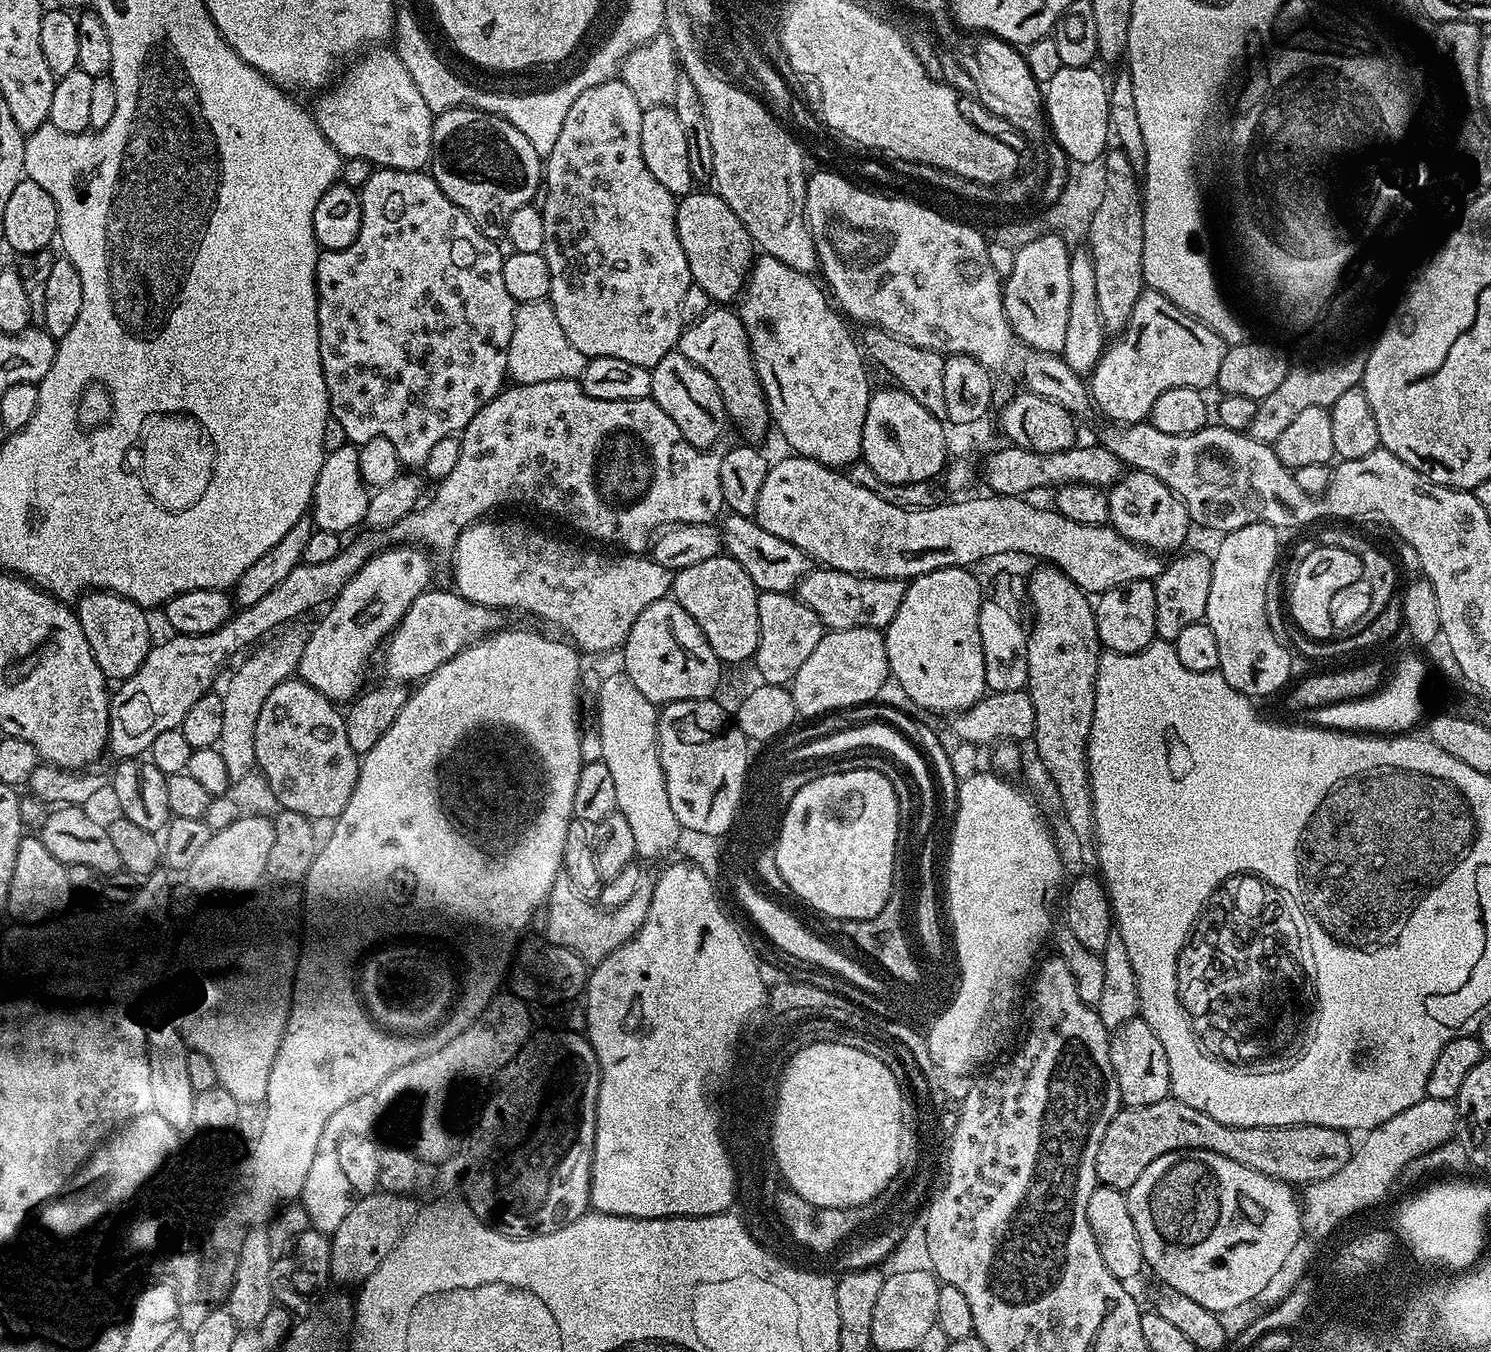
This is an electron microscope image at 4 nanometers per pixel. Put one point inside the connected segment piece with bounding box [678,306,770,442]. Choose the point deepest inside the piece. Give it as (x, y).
(718, 342)

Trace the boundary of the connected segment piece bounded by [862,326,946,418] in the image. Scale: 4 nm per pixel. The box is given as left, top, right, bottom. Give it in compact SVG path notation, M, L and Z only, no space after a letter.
M868 326L863 329L863 332L862 348L867 359L873 365L876 363L882 371L889 372L896 379L893 380L895 387L910 394L910 398L914 398L914 402L918 402L924 409L930 410L930 414L941 418L946 417L946 393L942 387L945 357L929 348L914 346L881 328Z

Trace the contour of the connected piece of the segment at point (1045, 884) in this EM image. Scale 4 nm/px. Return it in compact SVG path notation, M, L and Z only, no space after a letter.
M977 771L970 778L959 781L959 796L957 798L957 814L952 828L952 845L948 848L948 916L952 919L952 936L956 939L954 955L959 962L964 963L964 989L960 991L960 1000L956 1000L955 1006L950 1006L946 1010L944 1020L931 1021L928 1032L928 1056L945 1072L948 1076L968 1076L971 1077L979 1064L987 1065L995 1061L1001 1055L1000 1051L1012 1040L1012 1007L1016 1004L1016 999L1020 996L1020 987L1025 987L1038 957L1041 955L1040 947L1044 943L1049 943L1053 935L1052 928L1052 908L1048 905L1048 895L1060 884L1060 879L1064 876L1064 864L1060 861L1060 852L1056 849L1056 840L1052 837L1052 832L1048 829L1046 821L1040 817L1040 808L1023 792L1020 788L1015 788L1011 784L1011 779L997 774L995 771Z

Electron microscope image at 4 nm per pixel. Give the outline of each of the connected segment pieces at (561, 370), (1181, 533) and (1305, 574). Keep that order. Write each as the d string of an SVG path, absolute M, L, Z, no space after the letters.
M548 300L526 302L517 307L514 328L508 347L508 376L518 384L533 384L550 380L574 380L584 372L586 357L574 346L558 322Z
M1128 470L1107 489L1108 518L1111 527L1130 542L1141 544L1157 554L1165 554L1171 548L1185 547L1190 521L1188 507L1165 486L1154 474Z
M1333 544L1314 546L1306 558L1295 565L1292 585L1286 588L1286 607L1292 611L1292 620L1304 631L1305 637L1314 640L1327 640L1333 635L1330 610L1334 596L1351 584L1359 585L1363 577L1360 556L1350 550L1342 550Z

